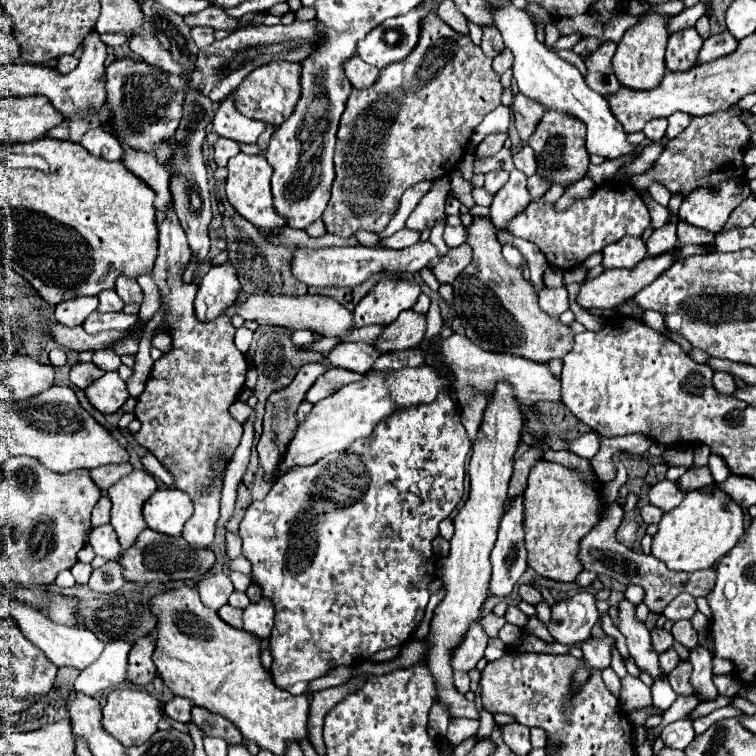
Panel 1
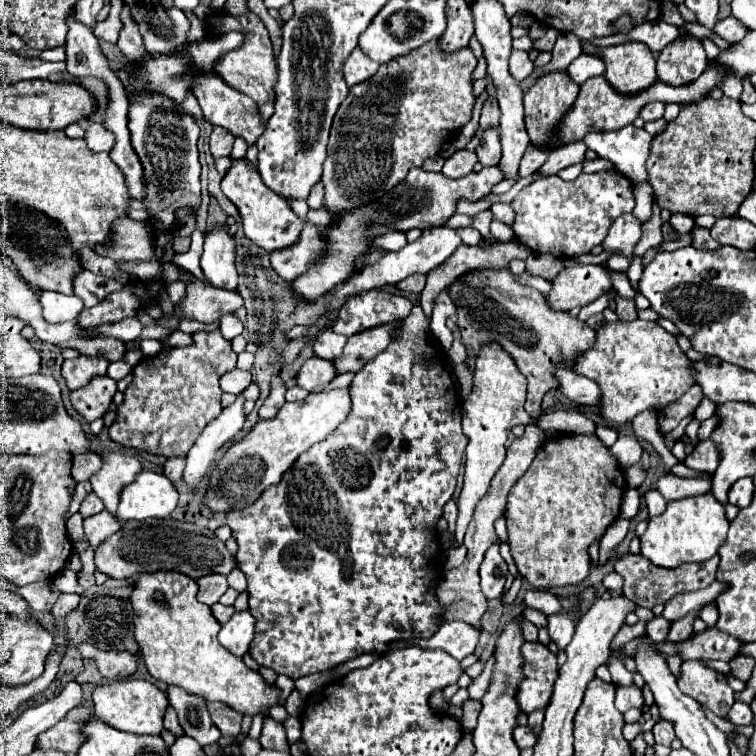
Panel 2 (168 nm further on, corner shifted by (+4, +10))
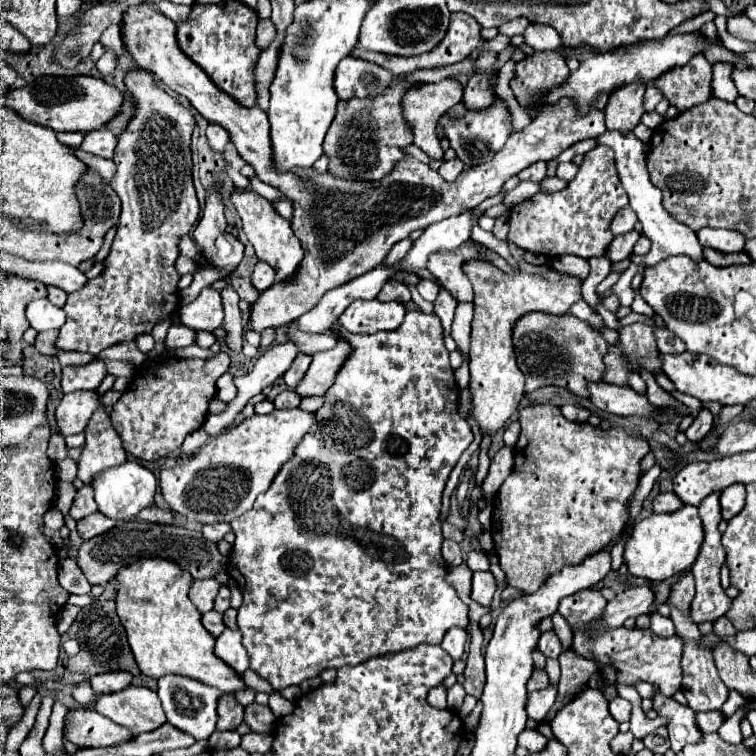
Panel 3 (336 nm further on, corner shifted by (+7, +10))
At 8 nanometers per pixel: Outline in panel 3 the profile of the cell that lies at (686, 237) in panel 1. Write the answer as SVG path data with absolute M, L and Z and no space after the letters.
M704 248L704 258L714 264L714 266L730 266L730 264L740 264L740 262L752 262L750 256L746 252L738 252L738 254L724 254L724 252L718 252L718 250L712 250L712 248Z

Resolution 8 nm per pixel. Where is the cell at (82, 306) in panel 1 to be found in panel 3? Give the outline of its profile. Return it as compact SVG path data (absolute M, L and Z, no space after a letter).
M48 298L32 300L26 308L26 316L28 316L30 326L38 332L58 330L66 322L66 312L58 306L54 306Z

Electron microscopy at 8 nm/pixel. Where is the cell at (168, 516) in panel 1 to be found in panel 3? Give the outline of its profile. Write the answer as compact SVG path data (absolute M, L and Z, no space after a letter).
M126 462L122 466L116 466L100 474L96 482L92 482L92 488L94 488L98 510L104 516L114 518L114 520L134 520L140 514L140 510L154 506L154 494L158 488L158 480L148 468L140 466L138 462Z

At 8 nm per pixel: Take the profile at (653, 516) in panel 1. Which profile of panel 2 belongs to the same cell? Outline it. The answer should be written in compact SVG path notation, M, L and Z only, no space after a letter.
M649 490L645 494L645 502L649 508L649 516L659 516L667 508L667 500L657 490Z

